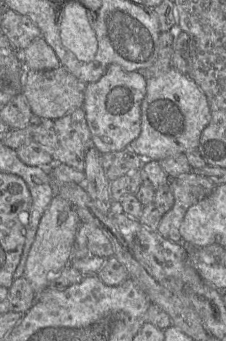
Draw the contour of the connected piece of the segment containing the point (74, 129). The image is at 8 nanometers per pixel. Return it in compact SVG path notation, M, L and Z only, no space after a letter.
M83 107L59 119L34 119L32 123L32 140L46 149L54 163L84 172L85 154L92 140Z

